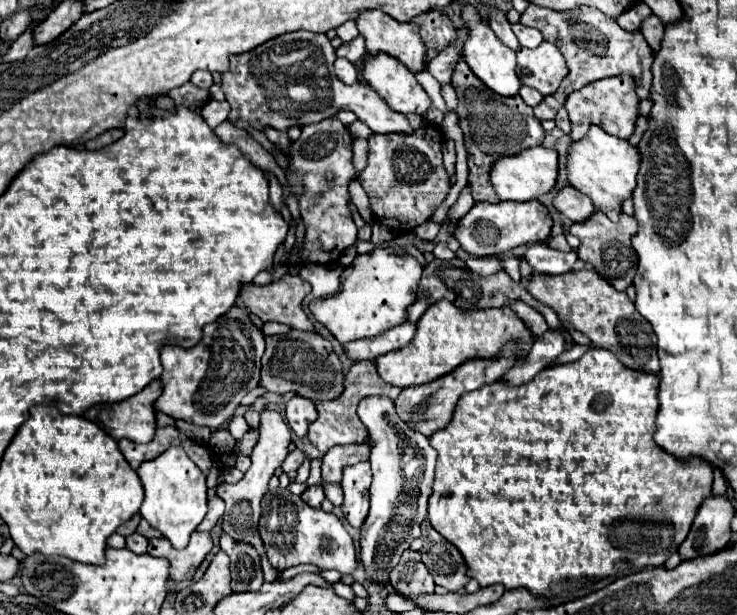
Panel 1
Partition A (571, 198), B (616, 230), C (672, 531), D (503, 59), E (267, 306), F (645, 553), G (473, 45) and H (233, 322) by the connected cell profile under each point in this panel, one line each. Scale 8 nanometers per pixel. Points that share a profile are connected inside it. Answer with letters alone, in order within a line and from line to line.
A
B
C F
D G
E
H

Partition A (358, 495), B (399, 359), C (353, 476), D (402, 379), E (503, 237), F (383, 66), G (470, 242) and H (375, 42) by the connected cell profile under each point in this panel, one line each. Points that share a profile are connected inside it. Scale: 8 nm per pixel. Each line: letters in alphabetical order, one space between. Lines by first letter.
A C
B D
E G
F
H

